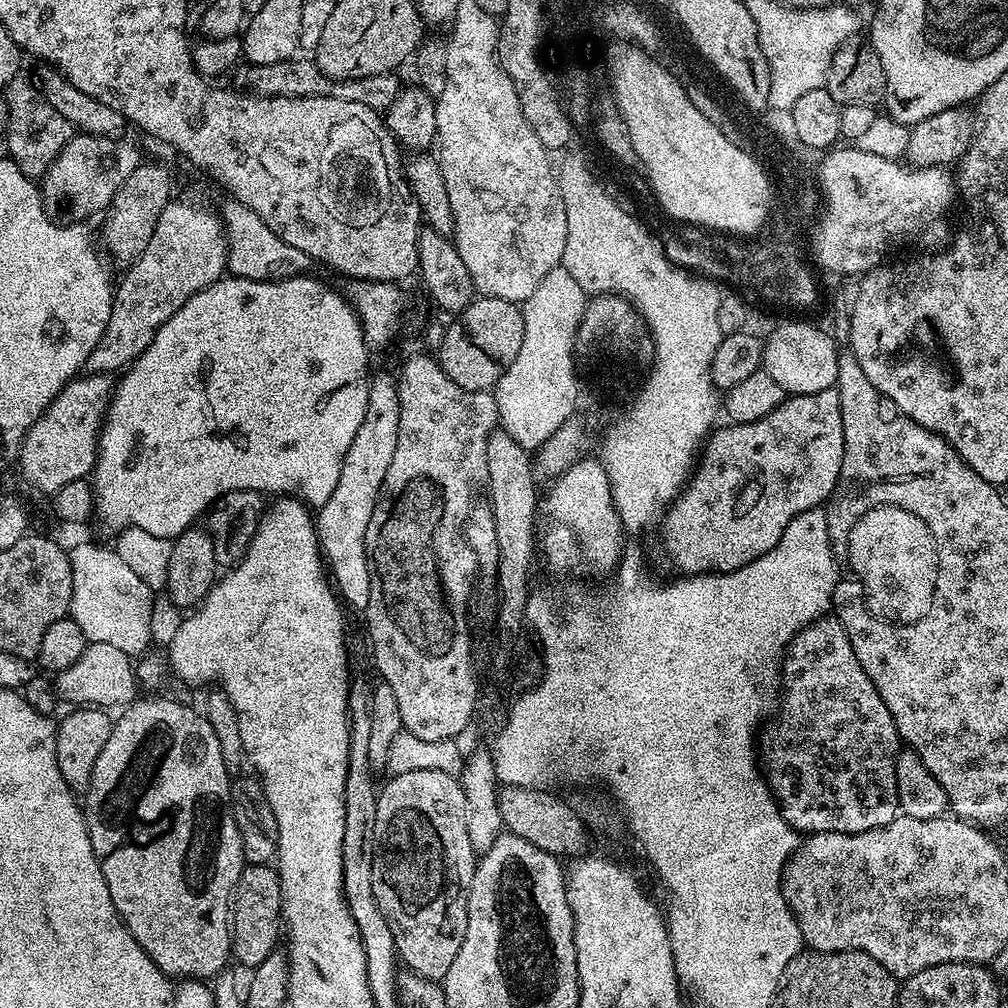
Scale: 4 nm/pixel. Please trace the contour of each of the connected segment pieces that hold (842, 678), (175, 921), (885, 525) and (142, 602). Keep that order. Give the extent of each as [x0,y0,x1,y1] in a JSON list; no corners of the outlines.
[[762,614,902,834],[82,698,246,982],[846,505,937,624],[70,544,153,658]]

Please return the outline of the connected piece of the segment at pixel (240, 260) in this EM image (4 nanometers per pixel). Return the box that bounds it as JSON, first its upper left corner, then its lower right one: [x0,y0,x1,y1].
[222,198,309,280]

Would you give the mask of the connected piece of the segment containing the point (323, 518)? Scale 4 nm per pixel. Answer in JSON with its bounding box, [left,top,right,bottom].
[314,372,399,610]

